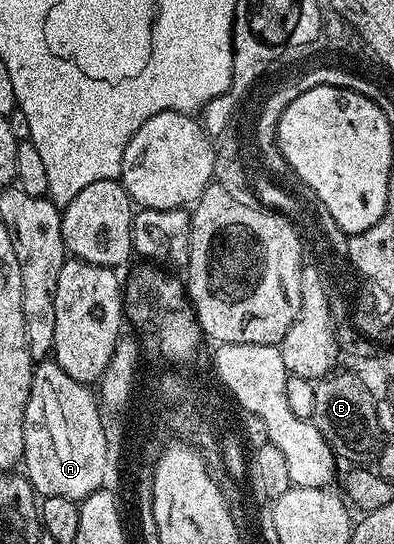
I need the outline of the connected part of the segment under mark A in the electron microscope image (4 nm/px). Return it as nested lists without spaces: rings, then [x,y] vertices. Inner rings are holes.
[[[40,360],[32,368],[32,387],[26,400],[23,473],[41,499],[62,496],[81,503],[105,485],[108,434],[100,419],[97,395],[85,383],[66,376],[54,360]]]

